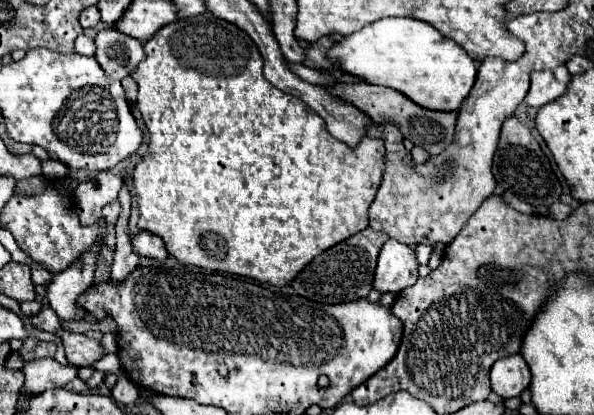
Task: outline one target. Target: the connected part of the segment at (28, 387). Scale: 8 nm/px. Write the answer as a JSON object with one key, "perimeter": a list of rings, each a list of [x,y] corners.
{"perimeter":[[[53,358],[31,360],[31,362],[25,362],[23,366],[23,374],[25,374],[23,388],[27,394],[41,394],[49,388],[61,388],[77,376],[77,370],[79,368],[69,364],[61,366]]]}

